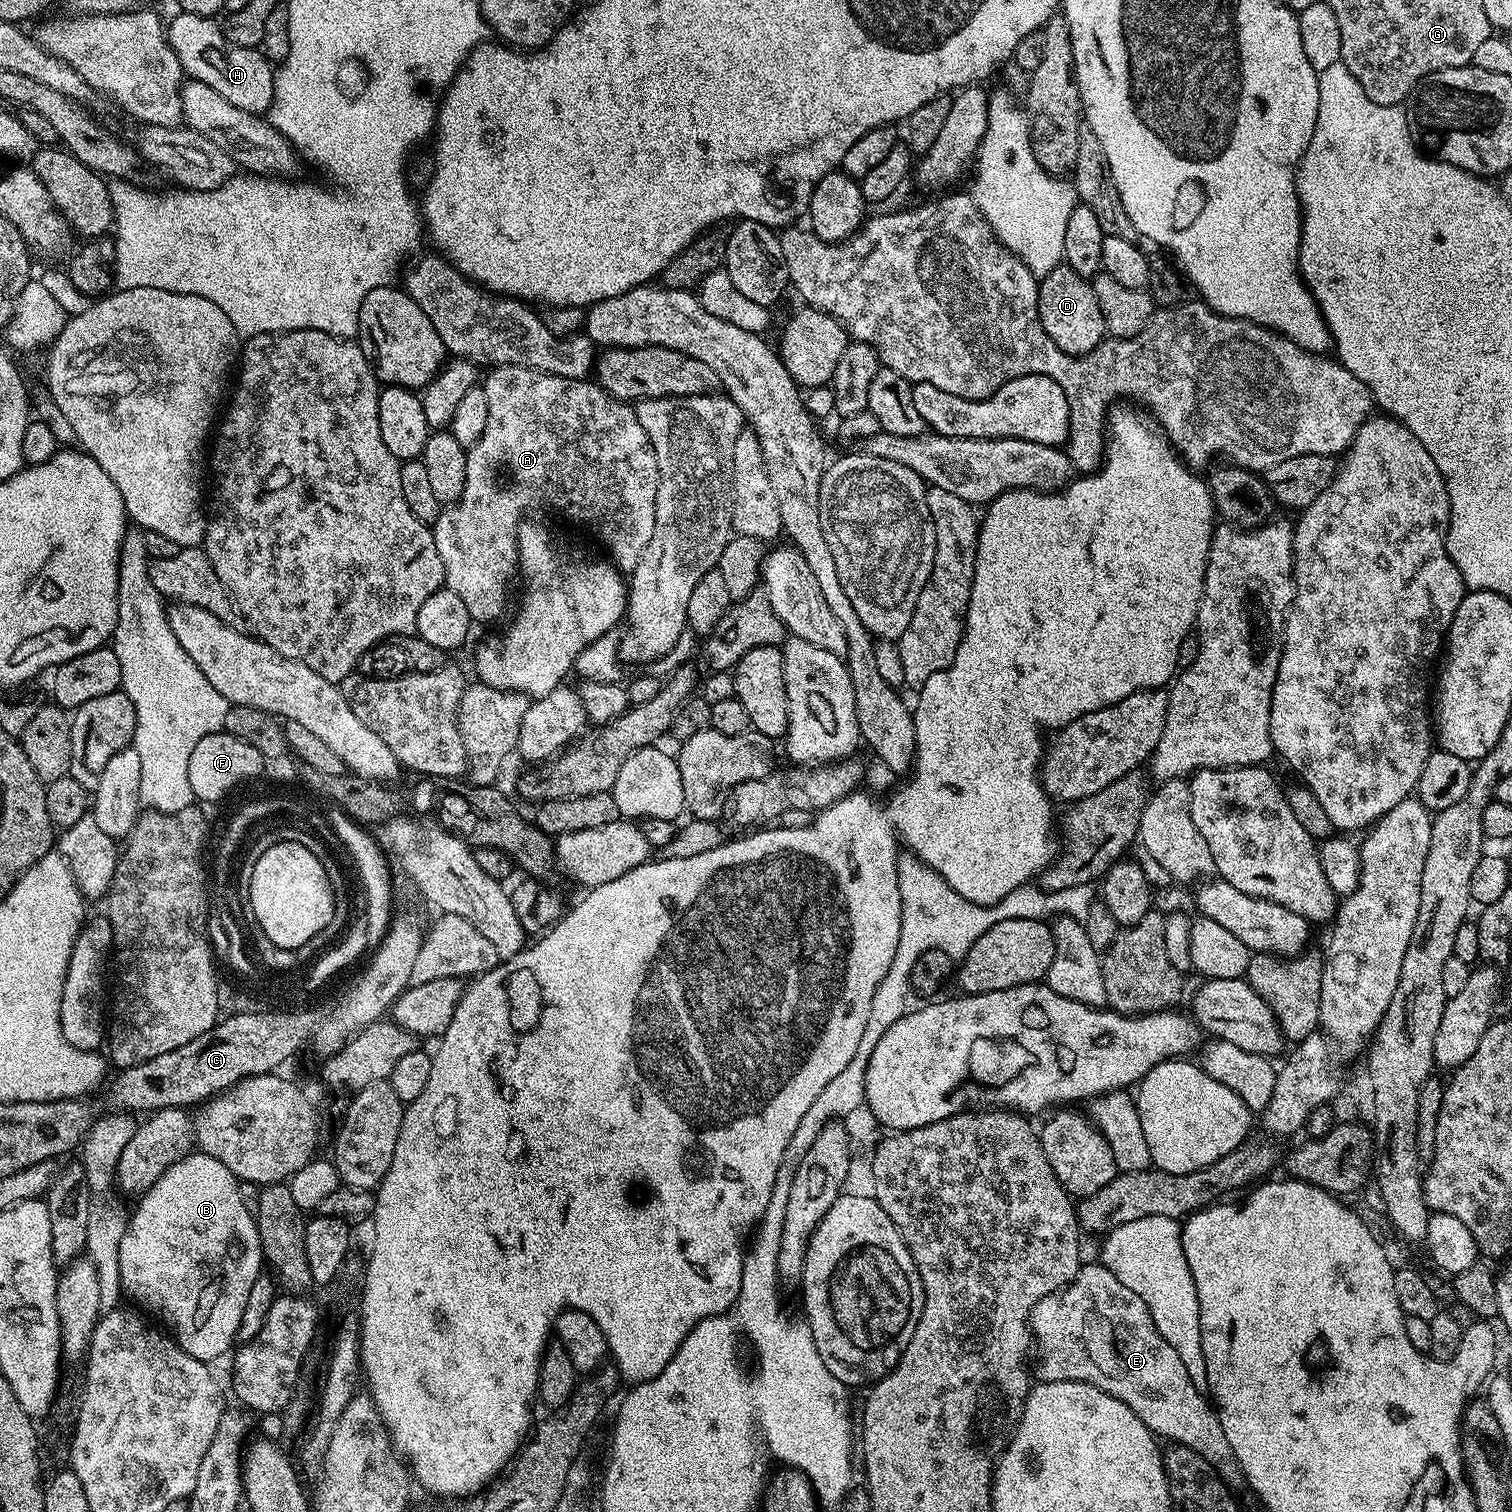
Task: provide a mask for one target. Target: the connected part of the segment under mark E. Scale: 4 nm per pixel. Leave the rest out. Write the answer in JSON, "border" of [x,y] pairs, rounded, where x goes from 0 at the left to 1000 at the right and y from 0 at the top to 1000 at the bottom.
{"border":[[[720,835],[715,835],[714,841],[710,845],[709,849],[702,852],[698,856],[689,858],[685,862],[681,871],[681,878],[685,896],[688,896],[688,900],[684,902],[684,907],[688,913],[705,914],[707,913],[708,914],[718,914],[721,917],[724,917],[726,919],[739,925],[742,927],[745,927],[745,930],[747,930],[747,933],[750,933],[750,935],[753,935],[753,938],[755,938],[755,940],[765,950],[769,951],[771,950],[772,954],[783,955],[787,959],[795,962],[795,964],[798,964],[798,967],[800,967],[802,970],[810,977],[810,981],[817,983],[817,981],[819,982],[821,981],[820,968],[816,964],[816,959],[813,959],[813,953],[811,951],[811,946],[808,946],[807,937],[800,928],[800,924],[797,923],[794,918],[790,917],[790,914],[787,911],[782,898],[779,898],[779,893],[776,893],[776,890],[774,890],[774,888],[771,888],[771,885],[769,885],[769,882],[766,882],[766,880],[763,877],[763,872],[761,869],[758,861],[755,861],[755,858],[753,858],[753,856],[750,856],[750,853],[747,853],[745,851],[742,851],[742,848],[739,848],[739,845],[737,843],[734,843],[732,837],[727,835],[723,835],[723,836],[720,836]]]}

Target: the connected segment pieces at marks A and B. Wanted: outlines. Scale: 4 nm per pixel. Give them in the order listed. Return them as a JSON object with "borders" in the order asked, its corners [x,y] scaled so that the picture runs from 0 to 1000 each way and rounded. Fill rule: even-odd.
{"borders":[[[[332,241],[326,243],[323,246],[323,249],[319,251],[319,256],[321,261],[321,284],[319,284],[319,290],[313,292],[309,297],[308,303],[308,320],[306,321],[304,331],[300,335],[296,335],[291,339],[288,346],[285,347],[286,355],[290,361],[290,366],[292,369],[294,375],[294,386],[306,396],[308,403],[311,403],[313,411],[323,413],[328,410],[336,402],[336,388],[343,381],[343,364],[341,363],[341,352],[344,350],[346,339],[352,339],[354,336],[366,336],[371,339],[376,344],[381,347],[387,347],[392,349],[392,352],[399,359],[399,362],[403,365],[404,372],[410,376],[411,379],[417,380],[419,374],[422,374],[422,369],[425,368],[425,364],[427,362],[427,358],[430,358],[430,353],[433,353],[433,332],[434,331],[434,301],[433,295],[425,284],[425,279],[422,279],[421,271],[417,267],[406,263],[401,257],[391,251],[378,251],[377,250],[368,249],[366,247],[356,246],[354,244],[343,243],[340,241]]],[[[132,761],[125,762],[115,771],[110,772],[104,779],[104,782],[101,783],[98,788],[92,792],[93,797],[88,802],[86,802],[85,813],[78,827],[79,851],[81,856],[84,859],[85,857],[89,862],[93,862],[93,864],[90,864],[95,866],[96,868],[101,868],[104,872],[109,873],[114,878],[112,879],[113,883],[119,892],[123,893],[123,896],[136,901],[141,901],[140,899],[144,899],[153,889],[157,888],[157,877],[160,874],[160,868],[163,866],[163,861],[165,858],[165,853],[168,851],[168,845],[173,844],[173,837],[175,835],[175,827],[169,813],[169,805],[167,802],[163,800],[163,795],[160,795],[159,784],[159,781],[157,780],[155,776],[152,776],[152,774],[149,774],[149,771],[147,771],[147,769],[144,769],[144,766],[139,766],[139,763]]]]}

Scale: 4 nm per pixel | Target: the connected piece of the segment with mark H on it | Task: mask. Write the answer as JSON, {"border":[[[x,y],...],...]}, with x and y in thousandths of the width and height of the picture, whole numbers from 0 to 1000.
{"border":[[[121,7],[117,9],[114,14],[110,14],[110,23],[111,29],[115,36],[118,36],[119,43],[122,44],[122,51],[144,60],[149,67],[153,67],[159,73],[177,75],[181,62],[181,45],[173,32],[155,30],[149,26],[147,18],[141,11],[126,9]]]}

